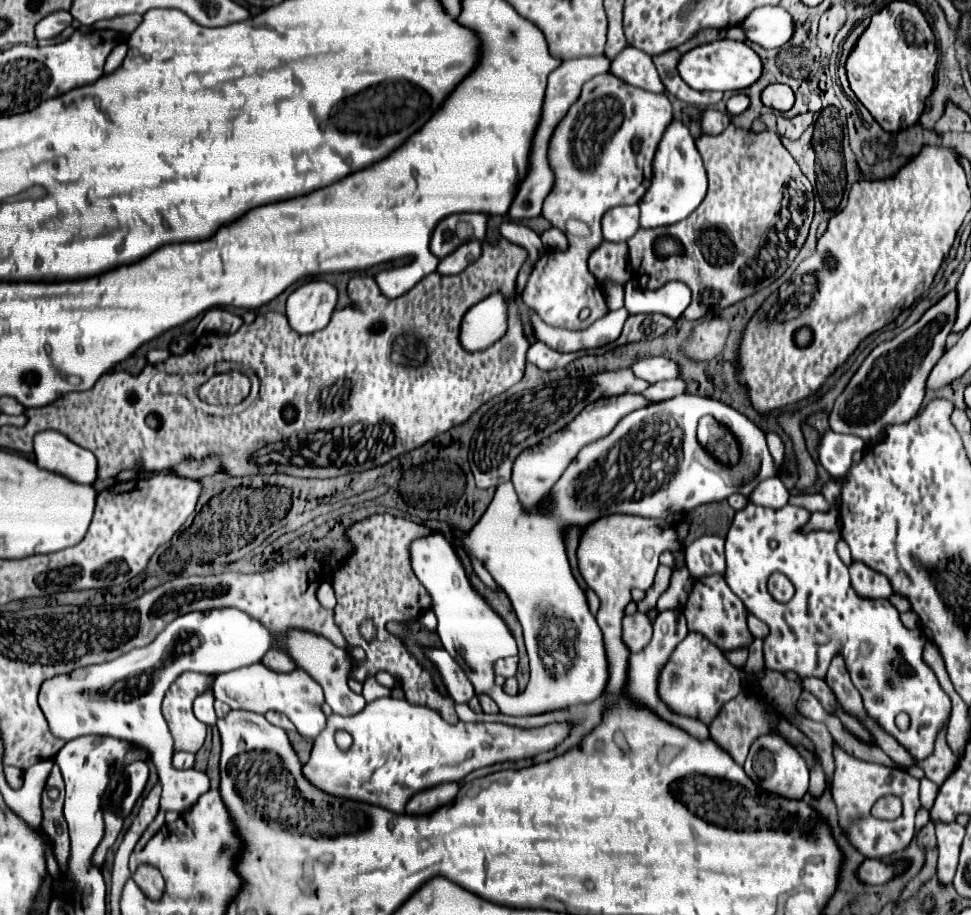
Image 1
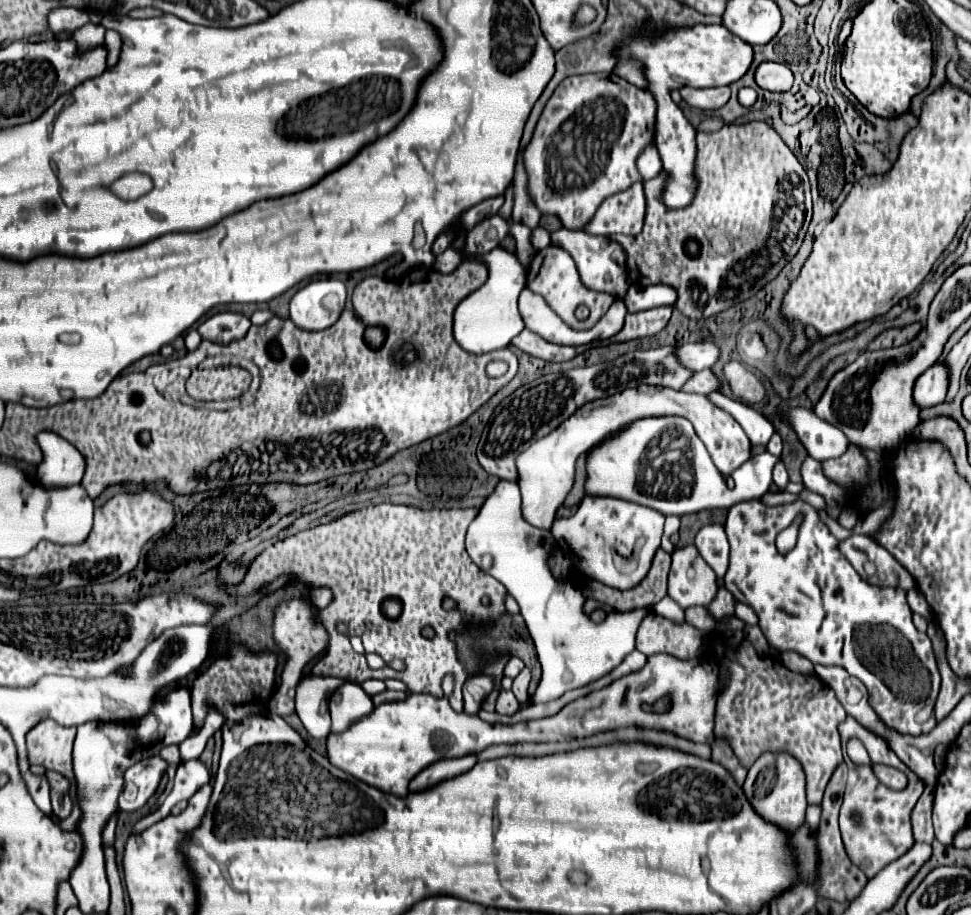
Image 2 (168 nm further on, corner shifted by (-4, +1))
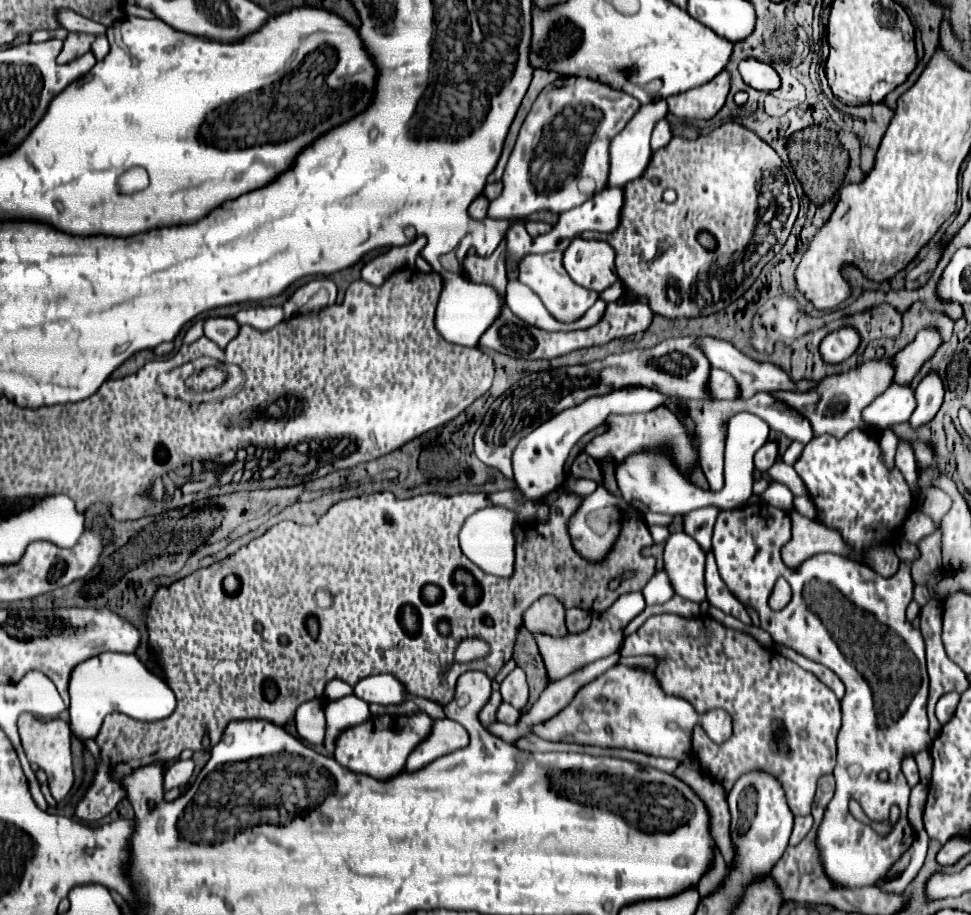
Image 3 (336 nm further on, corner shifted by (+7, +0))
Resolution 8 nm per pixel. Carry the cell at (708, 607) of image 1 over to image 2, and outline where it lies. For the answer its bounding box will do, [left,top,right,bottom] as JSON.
[707,587,735,619]

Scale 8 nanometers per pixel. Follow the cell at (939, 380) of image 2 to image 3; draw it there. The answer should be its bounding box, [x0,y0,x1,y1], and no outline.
[864,384,916,430]

